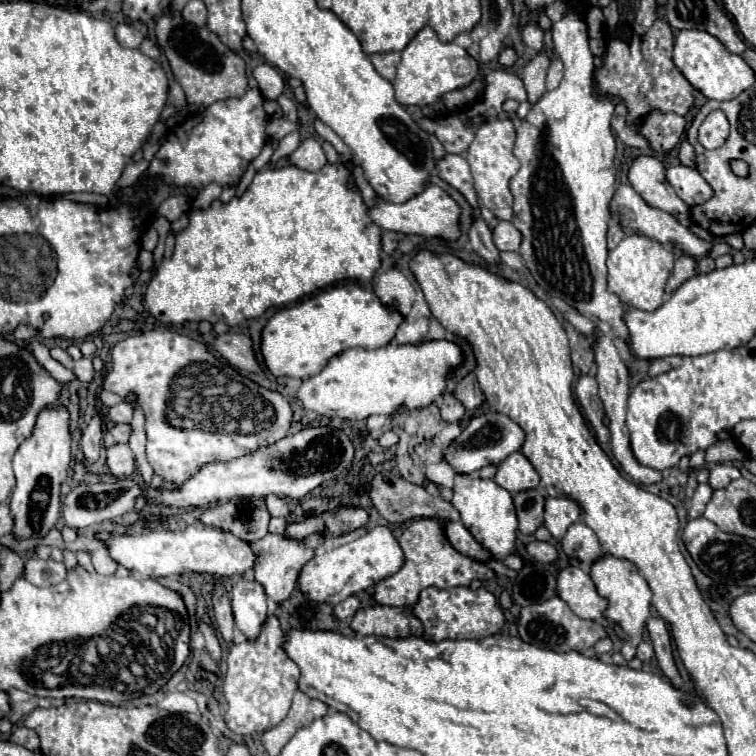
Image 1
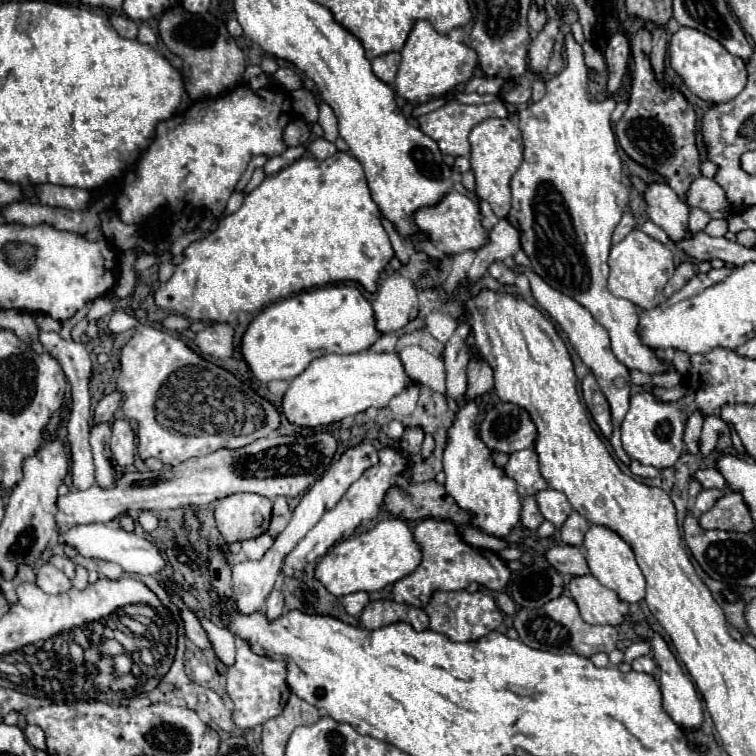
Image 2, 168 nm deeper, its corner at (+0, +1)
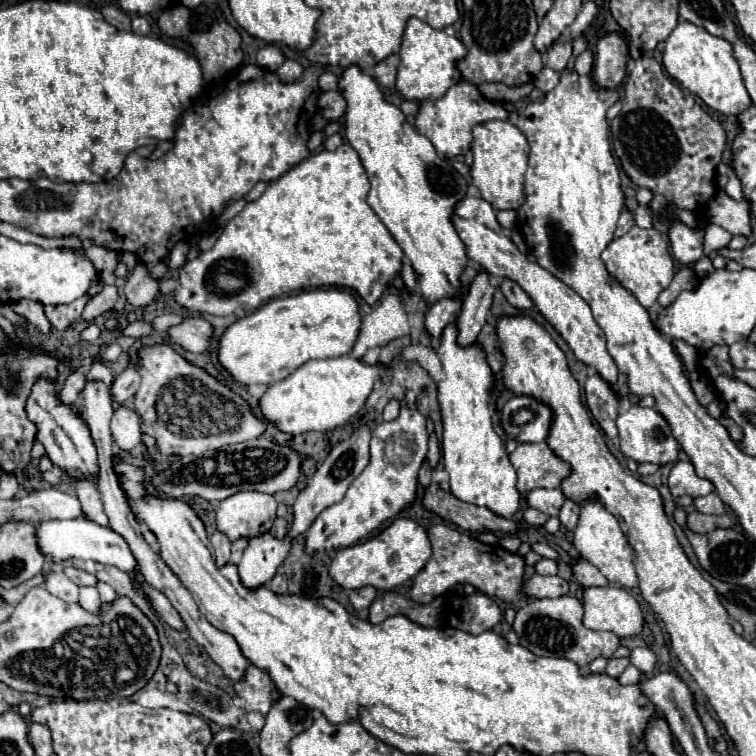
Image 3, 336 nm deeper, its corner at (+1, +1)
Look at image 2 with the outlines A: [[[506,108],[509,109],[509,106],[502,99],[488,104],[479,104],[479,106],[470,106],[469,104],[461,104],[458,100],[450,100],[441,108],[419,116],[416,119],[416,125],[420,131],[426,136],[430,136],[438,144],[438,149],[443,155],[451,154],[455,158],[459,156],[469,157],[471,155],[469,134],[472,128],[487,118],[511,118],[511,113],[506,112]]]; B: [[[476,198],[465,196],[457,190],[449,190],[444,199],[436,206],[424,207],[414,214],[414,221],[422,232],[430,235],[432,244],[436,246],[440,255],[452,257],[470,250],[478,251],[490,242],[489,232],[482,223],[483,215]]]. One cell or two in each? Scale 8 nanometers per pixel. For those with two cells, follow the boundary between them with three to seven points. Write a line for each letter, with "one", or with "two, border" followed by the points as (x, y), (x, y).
A: one
B: one

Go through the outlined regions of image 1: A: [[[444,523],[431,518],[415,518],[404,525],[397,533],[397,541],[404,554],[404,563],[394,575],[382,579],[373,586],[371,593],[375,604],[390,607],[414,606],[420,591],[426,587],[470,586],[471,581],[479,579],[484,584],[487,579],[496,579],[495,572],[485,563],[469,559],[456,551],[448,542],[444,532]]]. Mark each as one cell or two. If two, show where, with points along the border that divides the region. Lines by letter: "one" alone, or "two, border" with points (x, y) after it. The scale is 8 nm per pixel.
A: one

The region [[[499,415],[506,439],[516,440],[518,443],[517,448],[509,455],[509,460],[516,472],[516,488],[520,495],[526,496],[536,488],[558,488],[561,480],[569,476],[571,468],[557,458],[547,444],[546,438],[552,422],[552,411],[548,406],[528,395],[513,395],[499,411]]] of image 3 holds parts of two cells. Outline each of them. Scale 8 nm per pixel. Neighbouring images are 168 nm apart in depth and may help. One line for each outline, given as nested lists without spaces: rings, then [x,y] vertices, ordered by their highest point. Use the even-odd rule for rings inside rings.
[[[513,395],[499,411],[500,426],[506,432],[506,439],[516,440],[518,444],[546,441],[552,422],[552,411],[544,403],[528,395]]]
[[[547,441],[518,444],[509,460],[516,472],[517,491],[524,496],[536,488],[558,488],[571,471],[568,464],[557,458]]]

